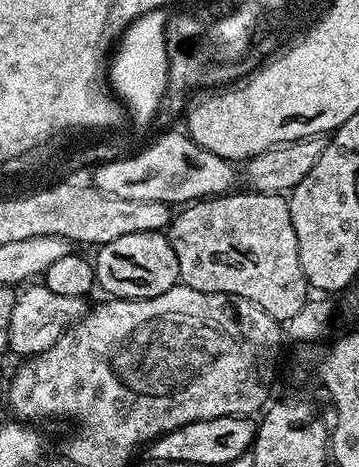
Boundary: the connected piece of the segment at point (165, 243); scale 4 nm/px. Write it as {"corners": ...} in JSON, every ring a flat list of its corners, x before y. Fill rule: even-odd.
{"corners":[[132,232,108,244,97,247,93,255,94,276,99,287,107,290,111,299,151,298,167,294,179,285,176,252,172,252,169,237,162,232]]}

